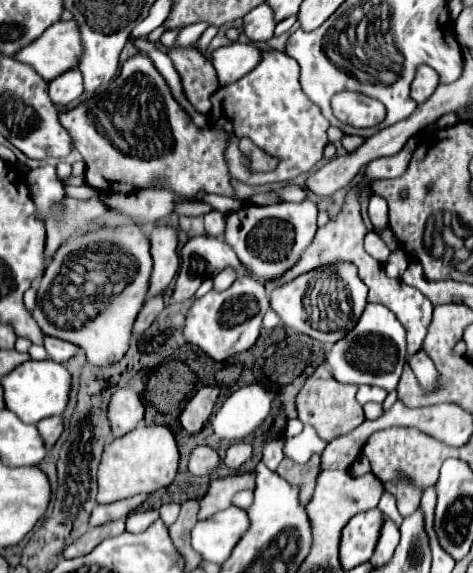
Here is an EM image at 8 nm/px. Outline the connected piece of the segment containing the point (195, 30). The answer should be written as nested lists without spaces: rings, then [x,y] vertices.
[[[194,23],[194,25],[188,25],[186,29],[180,31],[176,43],[186,43],[186,45],[190,45],[190,39],[188,39],[188,37],[200,37],[208,27],[210,27],[210,25],[206,25],[206,23]]]

